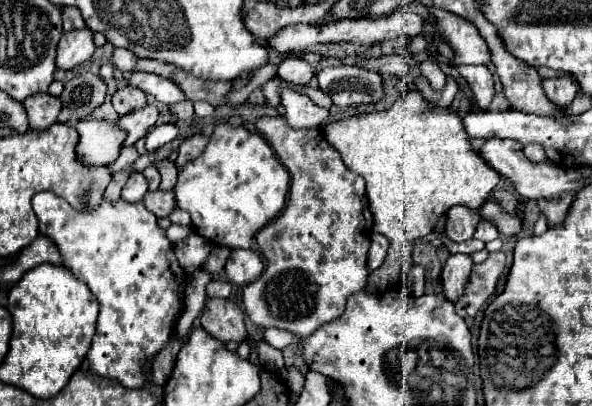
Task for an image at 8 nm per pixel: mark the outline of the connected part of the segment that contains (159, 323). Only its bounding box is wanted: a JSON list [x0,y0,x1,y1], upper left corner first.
[32,191,186,389]

